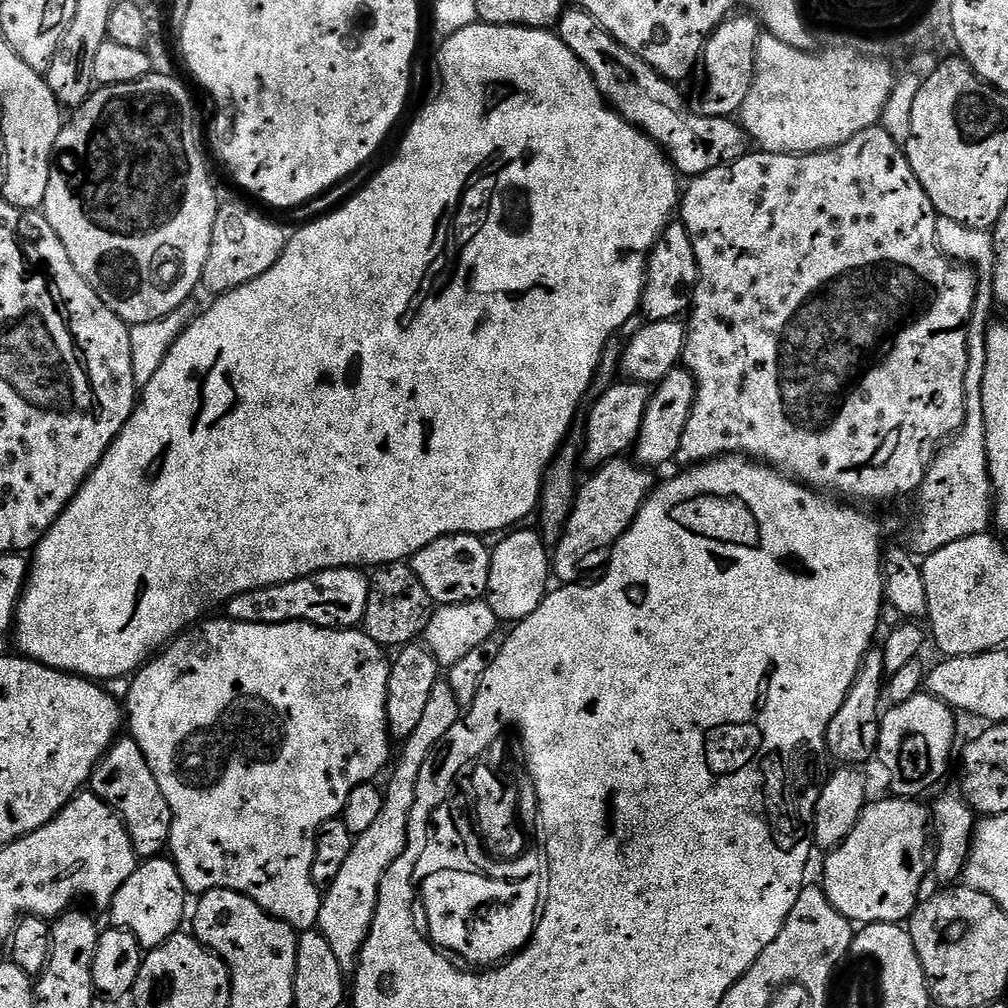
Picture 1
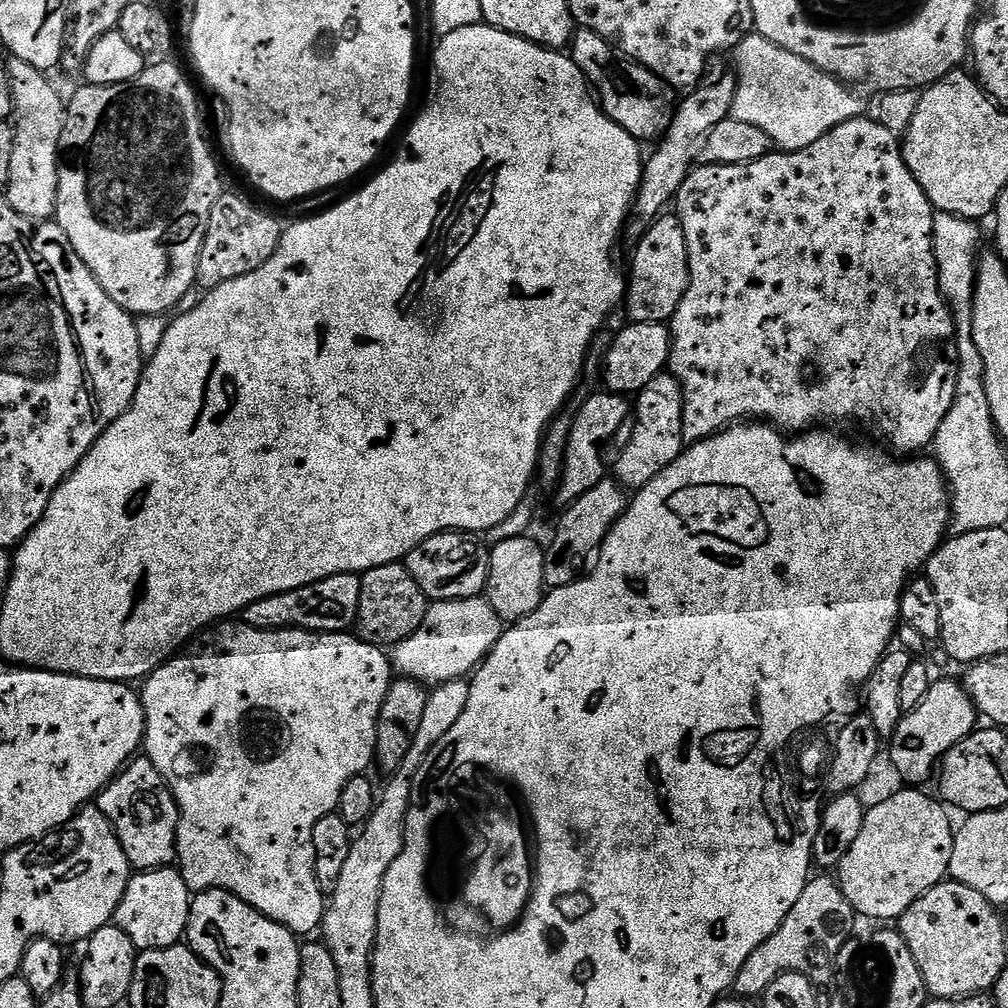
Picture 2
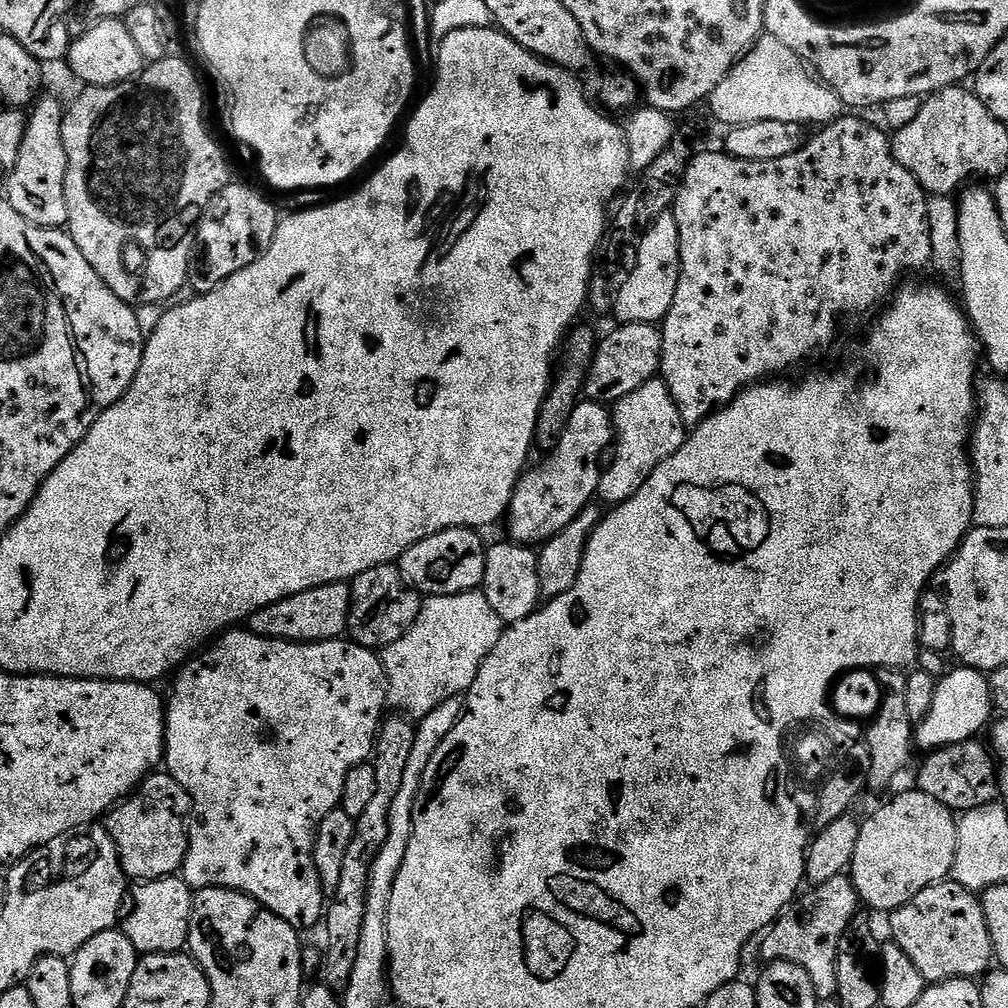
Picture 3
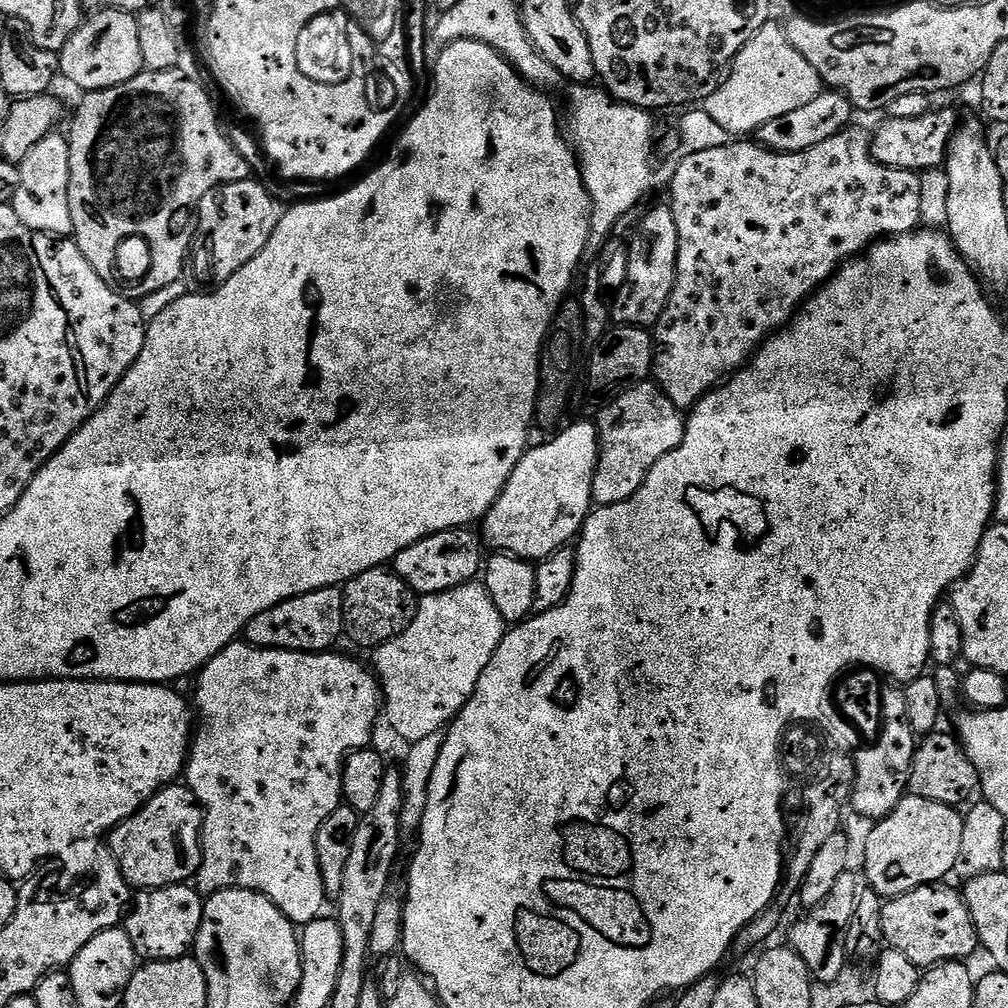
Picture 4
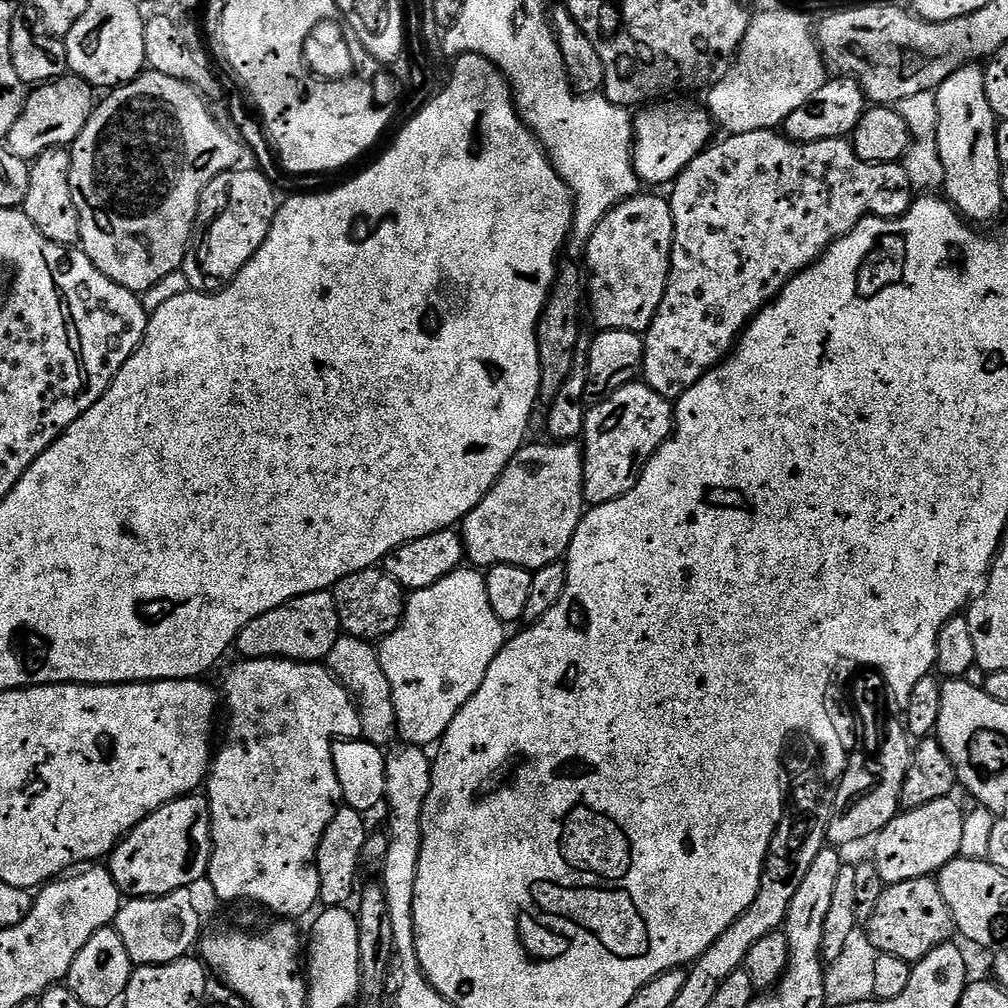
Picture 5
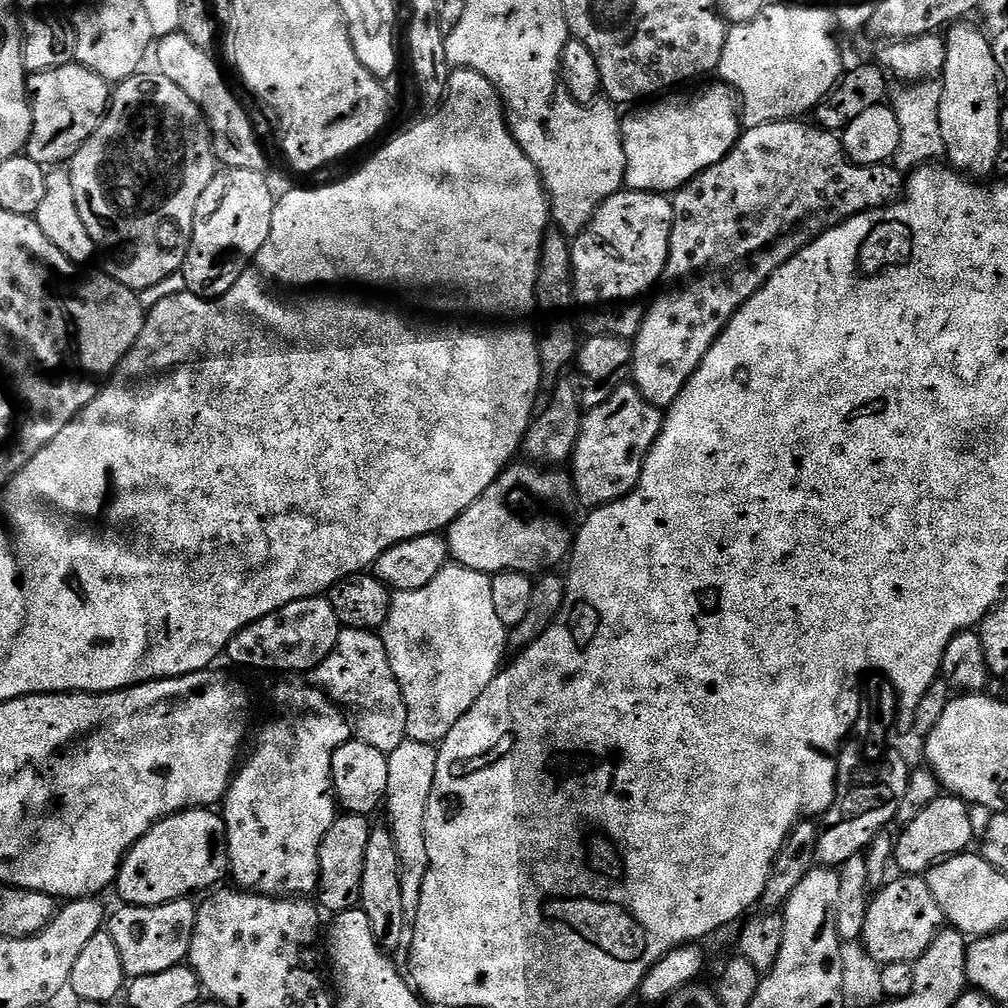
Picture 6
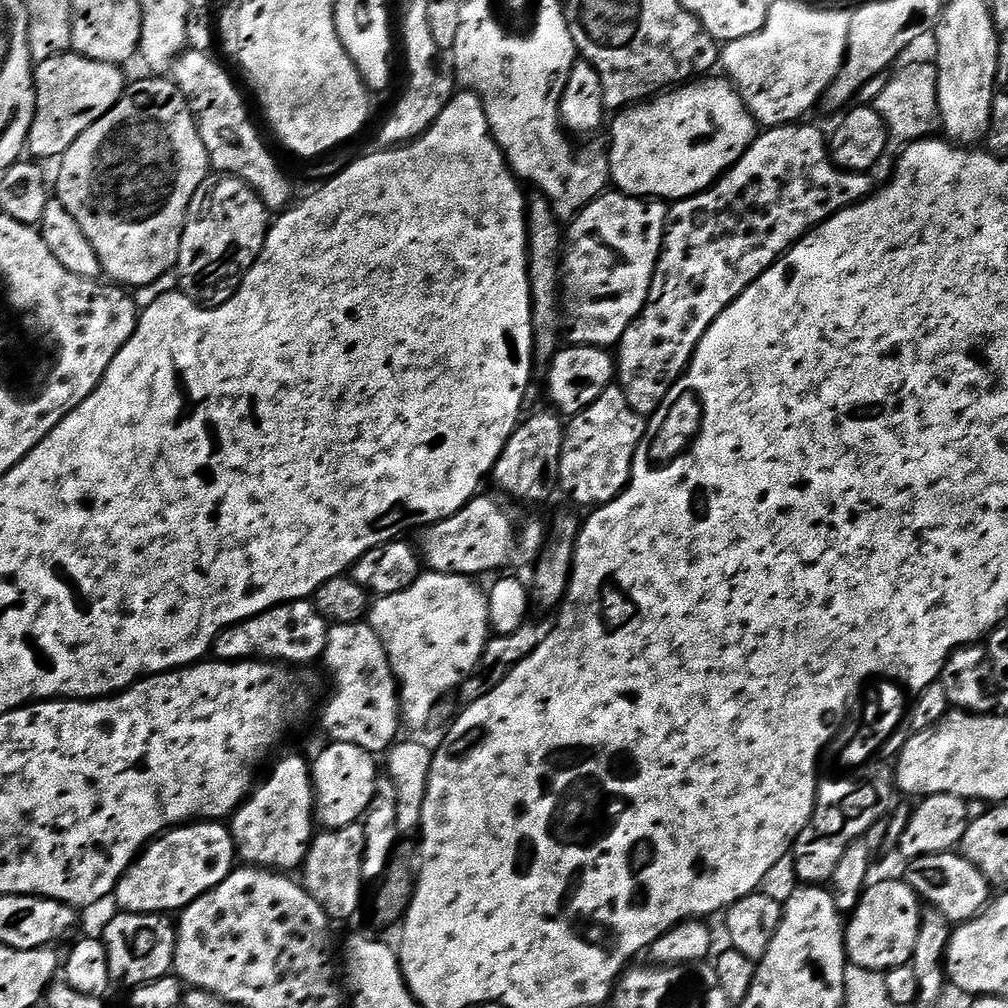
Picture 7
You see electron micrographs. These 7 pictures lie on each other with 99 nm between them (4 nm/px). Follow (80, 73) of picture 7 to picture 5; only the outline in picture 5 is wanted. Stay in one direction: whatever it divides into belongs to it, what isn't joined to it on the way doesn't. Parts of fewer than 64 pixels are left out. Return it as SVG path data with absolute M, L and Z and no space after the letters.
M71 74L51 80L49 84L33 87L27 93L24 109L12 127L6 141L7 151L18 158L32 162L52 148L68 148L82 134L92 117L94 89L85 80Z

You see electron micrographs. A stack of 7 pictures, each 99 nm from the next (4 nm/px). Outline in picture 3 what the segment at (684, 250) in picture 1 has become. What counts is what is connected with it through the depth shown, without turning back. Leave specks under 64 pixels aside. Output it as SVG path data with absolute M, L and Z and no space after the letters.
M671 211L664 212L652 221L639 237L637 262L631 267L625 285L615 295L614 316L620 324L659 325L674 302L680 277L680 235L678 222Z

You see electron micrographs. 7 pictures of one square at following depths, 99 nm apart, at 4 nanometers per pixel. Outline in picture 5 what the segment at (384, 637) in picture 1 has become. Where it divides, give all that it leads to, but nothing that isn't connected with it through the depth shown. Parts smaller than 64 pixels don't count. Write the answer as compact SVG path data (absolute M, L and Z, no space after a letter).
M383 567L367 568L342 578L336 583L334 595L340 627L354 639L379 642L389 636L404 619L406 589Z

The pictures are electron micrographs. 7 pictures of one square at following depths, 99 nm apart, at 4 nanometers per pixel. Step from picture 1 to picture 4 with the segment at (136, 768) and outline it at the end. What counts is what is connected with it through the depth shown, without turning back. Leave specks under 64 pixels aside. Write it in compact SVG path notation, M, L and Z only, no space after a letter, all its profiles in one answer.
M183 783L170 784L161 792L154 793L136 815L123 820L110 833L110 847L124 881L136 890L188 884L200 868L200 831L203 825L204 810Z

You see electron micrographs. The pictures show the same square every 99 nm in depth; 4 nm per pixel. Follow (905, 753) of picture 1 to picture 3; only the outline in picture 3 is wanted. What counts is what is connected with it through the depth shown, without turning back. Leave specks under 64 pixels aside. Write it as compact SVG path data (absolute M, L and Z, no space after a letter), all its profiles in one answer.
M956 666L953 672L946 673L944 677L941 675L937 679L930 714L926 714L926 718L919 721L914 728L915 747L935 750L945 748L947 744L961 744L979 737L979 732L984 727L984 731L989 727L993 719L992 712L994 713L994 705L989 677L978 668Z

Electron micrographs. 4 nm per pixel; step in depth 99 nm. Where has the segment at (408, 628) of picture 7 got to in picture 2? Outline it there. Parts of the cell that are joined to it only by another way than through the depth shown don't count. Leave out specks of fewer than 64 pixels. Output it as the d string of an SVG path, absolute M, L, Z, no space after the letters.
M480 596L469 600L438 600L429 603L426 618L422 618L422 626L418 626L418 630L414 630L414 634L410 634L410 638L406 638L401 644L397 644L391 649L390 659L395 671L401 677L417 680L425 686L459 680L467 677L473 670L479 669L489 652L501 643L505 627L505 621L500 620L495 610L488 605L487 599Z

